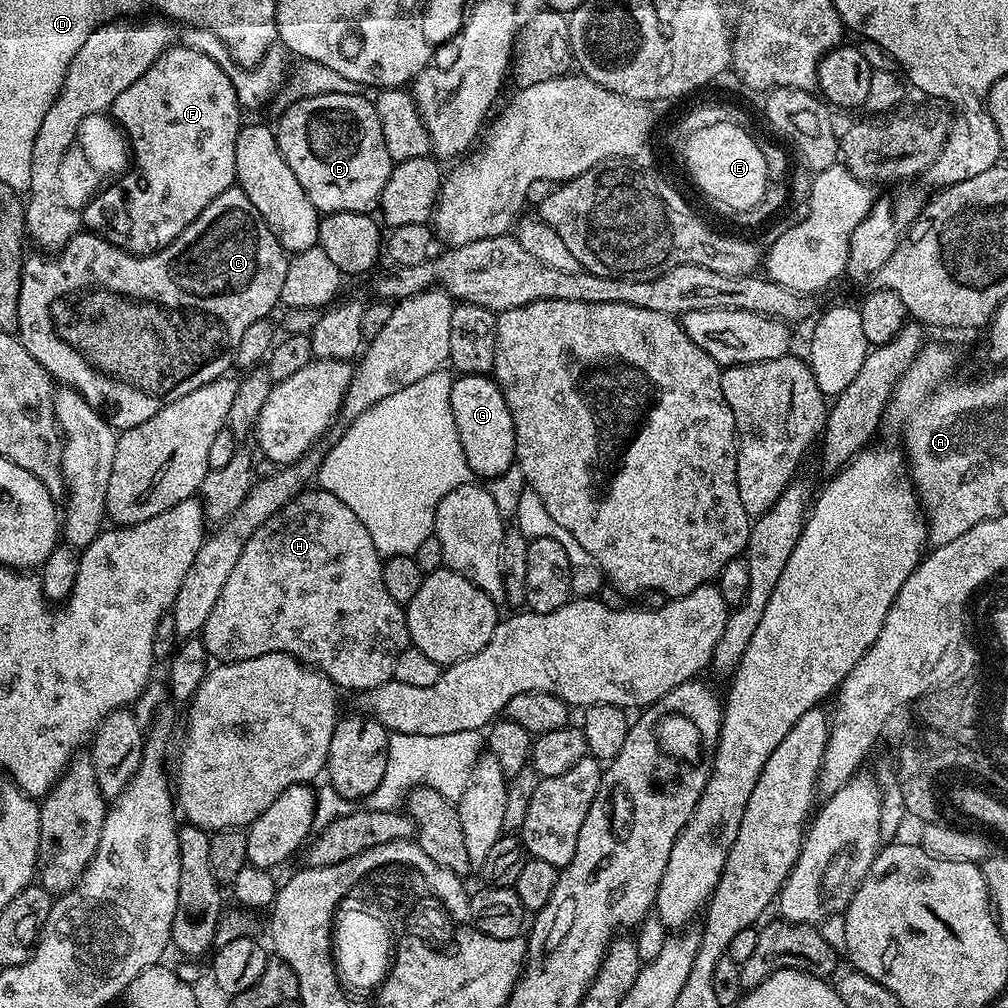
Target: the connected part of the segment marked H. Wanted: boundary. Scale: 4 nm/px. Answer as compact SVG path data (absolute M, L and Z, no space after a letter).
M305 490L299 496L294 497L290 503L269 518L262 522L254 530L254 534L246 542L242 554L238 554L238 562L234 570L230 570L230 578L226 578L226 586L222 586L222 594L218 594L218 602L214 602L214 610L210 610L210 618L206 618L202 629L202 639L209 657L216 662L231 662L233 660L245 660L246 658L258 658L262 654L274 654L275 652L285 652L290 654L302 664L307 664L313 668L324 672L332 679L332 683L337 689L349 688L353 694L359 694L382 686L387 680L392 679L394 674L394 662L398 662L398 654L410 646L408 638L408 618L405 609L394 598L390 598L390 593L386 591L386 585L382 582L382 570L384 565L378 550L374 546L374 538L370 538L370 530L362 526L362 521L346 502L338 502L334 494L323 490Z

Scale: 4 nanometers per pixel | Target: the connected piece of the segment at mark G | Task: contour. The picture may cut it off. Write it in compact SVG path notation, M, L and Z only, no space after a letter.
M457 375L450 390L450 410L454 410L454 426L458 426L458 438L466 454L473 477L491 478L506 474L516 462L516 435L514 418L510 418L510 406L502 398L502 390L491 375Z

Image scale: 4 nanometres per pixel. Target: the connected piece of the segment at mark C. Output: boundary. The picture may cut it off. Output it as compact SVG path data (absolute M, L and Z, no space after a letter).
M238 186L226 189L170 246L160 248L156 252L151 252L149 256L136 256L132 252L127 252L121 248L114 247L110 241L104 240L95 232L81 230L66 242L64 247L55 253L53 260L47 260L47 255L29 255L24 261L24 273L20 278L20 289L18 290L18 326L16 332L22 346L28 353L37 360L42 367L52 377L53 381L61 385L70 387L82 398L86 398L88 405L106 421L111 428L123 430L133 428L146 418L154 418L162 406L170 406L182 394L190 394L190 390L198 390L198 386L206 386L212 380L217 380L219 376L225 375L233 367L236 359L236 347L238 342L242 342L242 334L246 334L249 326L254 326L254 322L271 317L272 307L280 304L282 294L282 282L286 279L286 266L290 256L285 252L284 247L274 238L270 226L254 210L254 202L246 198L246 194Z

